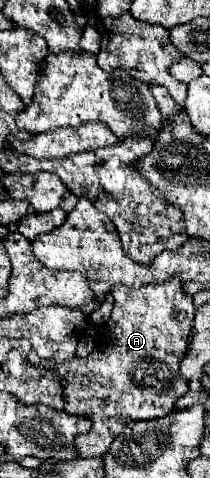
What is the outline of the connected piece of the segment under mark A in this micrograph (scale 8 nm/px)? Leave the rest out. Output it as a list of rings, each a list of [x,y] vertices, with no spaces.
[[[172,277],[164,283],[144,285],[140,289],[114,285],[110,291],[114,297],[114,309],[110,323],[104,333],[96,339],[94,351],[88,357],[74,357],[68,363],[56,365],[56,373],[64,387],[64,411],[86,417],[92,423],[92,429],[84,435],[78,435],[78,457],[102,457],[112,445],[114,437],[122,433],[124,425],[130,421],[148,421],[154,417],[164,417],[172,411],[176,399],[188,391],[186,379],[180,375],[180,361],[190,345],[190,329],[194,323],[194,305],[192,297],[182,291],[180,279]]]

